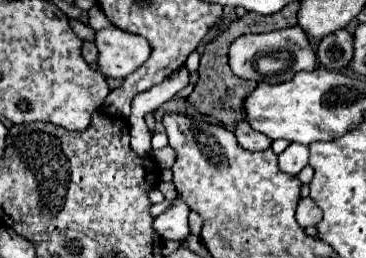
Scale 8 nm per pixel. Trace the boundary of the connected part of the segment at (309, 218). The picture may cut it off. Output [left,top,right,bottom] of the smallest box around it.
[297,198,323,228]

